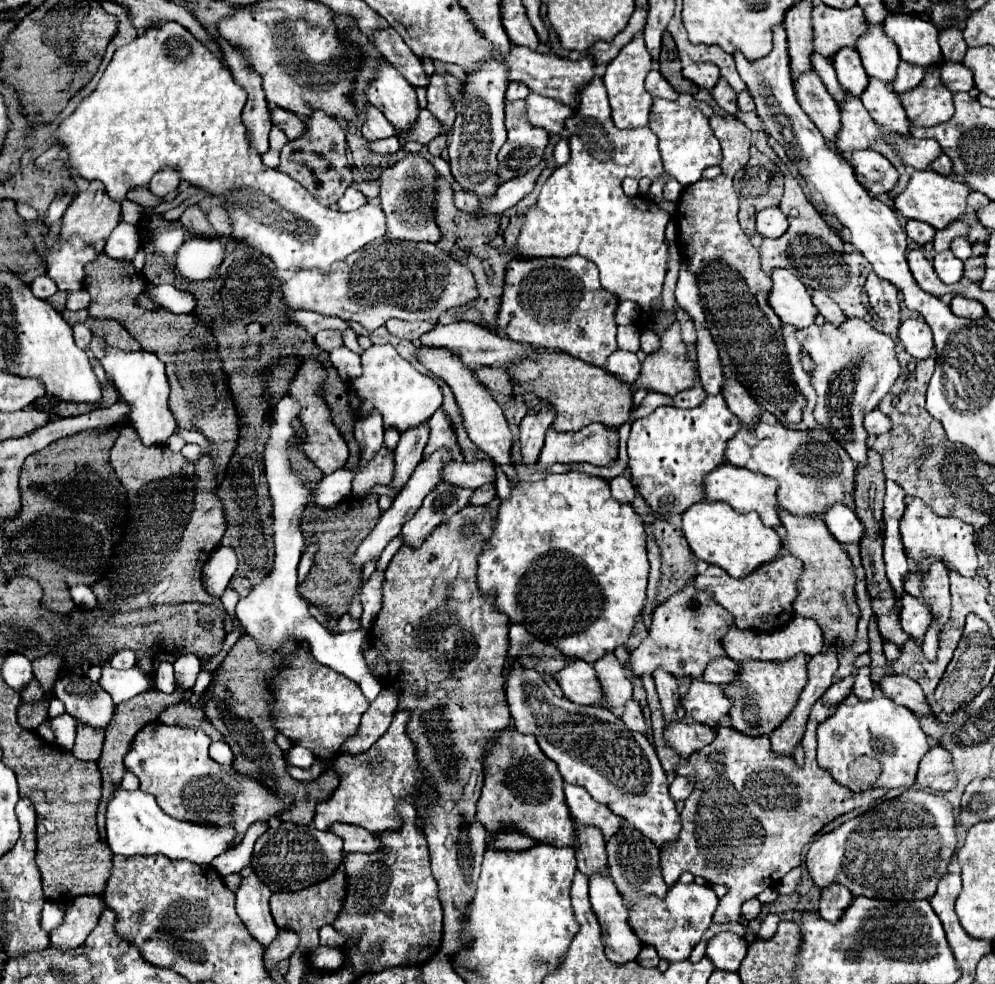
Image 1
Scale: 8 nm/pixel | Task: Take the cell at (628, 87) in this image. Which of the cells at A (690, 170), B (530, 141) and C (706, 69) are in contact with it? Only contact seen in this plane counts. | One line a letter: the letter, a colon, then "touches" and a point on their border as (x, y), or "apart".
A: touches (650, 112)
B: apart
C: apart

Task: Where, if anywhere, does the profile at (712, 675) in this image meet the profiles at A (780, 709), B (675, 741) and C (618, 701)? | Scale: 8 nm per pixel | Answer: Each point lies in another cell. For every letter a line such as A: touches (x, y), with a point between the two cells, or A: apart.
A: touches (731, 682)
B: apart
C: apart

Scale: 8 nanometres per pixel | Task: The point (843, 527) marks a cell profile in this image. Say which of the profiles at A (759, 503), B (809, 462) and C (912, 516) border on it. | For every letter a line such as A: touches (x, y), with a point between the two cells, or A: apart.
A: apart
B: touches (831, 504)
C: apart

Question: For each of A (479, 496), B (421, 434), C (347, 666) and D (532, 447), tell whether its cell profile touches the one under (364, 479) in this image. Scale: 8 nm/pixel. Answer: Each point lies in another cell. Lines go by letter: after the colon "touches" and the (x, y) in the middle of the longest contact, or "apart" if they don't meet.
A: apart
B: touches (393, 467)
C: touches (363, 469)
D: apart

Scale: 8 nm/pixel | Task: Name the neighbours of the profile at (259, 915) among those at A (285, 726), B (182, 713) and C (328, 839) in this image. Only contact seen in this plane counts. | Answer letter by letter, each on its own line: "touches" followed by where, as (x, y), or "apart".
A: apart
B: apart
C: touches (260, 880)

